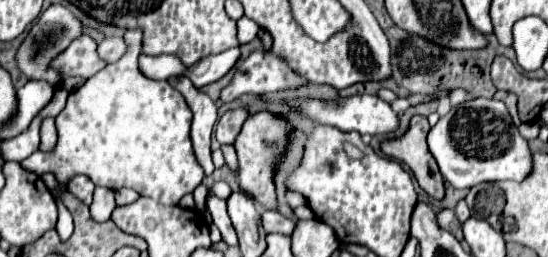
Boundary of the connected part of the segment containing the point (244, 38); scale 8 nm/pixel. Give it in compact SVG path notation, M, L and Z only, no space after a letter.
M246 16L237 21L237 38L239 44L246 44L257 37L259 26Z

